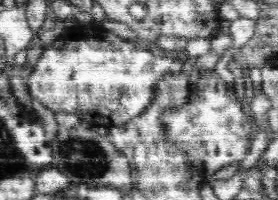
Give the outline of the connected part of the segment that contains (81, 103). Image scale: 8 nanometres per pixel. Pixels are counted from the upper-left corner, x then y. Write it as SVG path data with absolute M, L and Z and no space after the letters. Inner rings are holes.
M78 23L73 28L64 29L62 34L60 34L60 36L58 36L53 42L53 45L43 50L38 62L36 62L36 65L26 78L26 82L32 98L39 100L44 106L46 106L46 108L52 110L54 114L56 112L68 112L78 115L82 121L84 120L84 122L88 122L92 126L105 126L107 128L120 127L123 126L124 123L130 122L132 119L136 118L138 115L142 115L143 112L146 111L146 108L154 102L158 84L162 82L166 76L175 76L176 73L182 71L182 62L183 61L178 58L178 56L174 58L174 56L154 55L148 48L144 49L142 47L138 47L138 45L134 44L130 40L122 40L122 38L118 38L118 36L115 36L98 26L97 23Z

